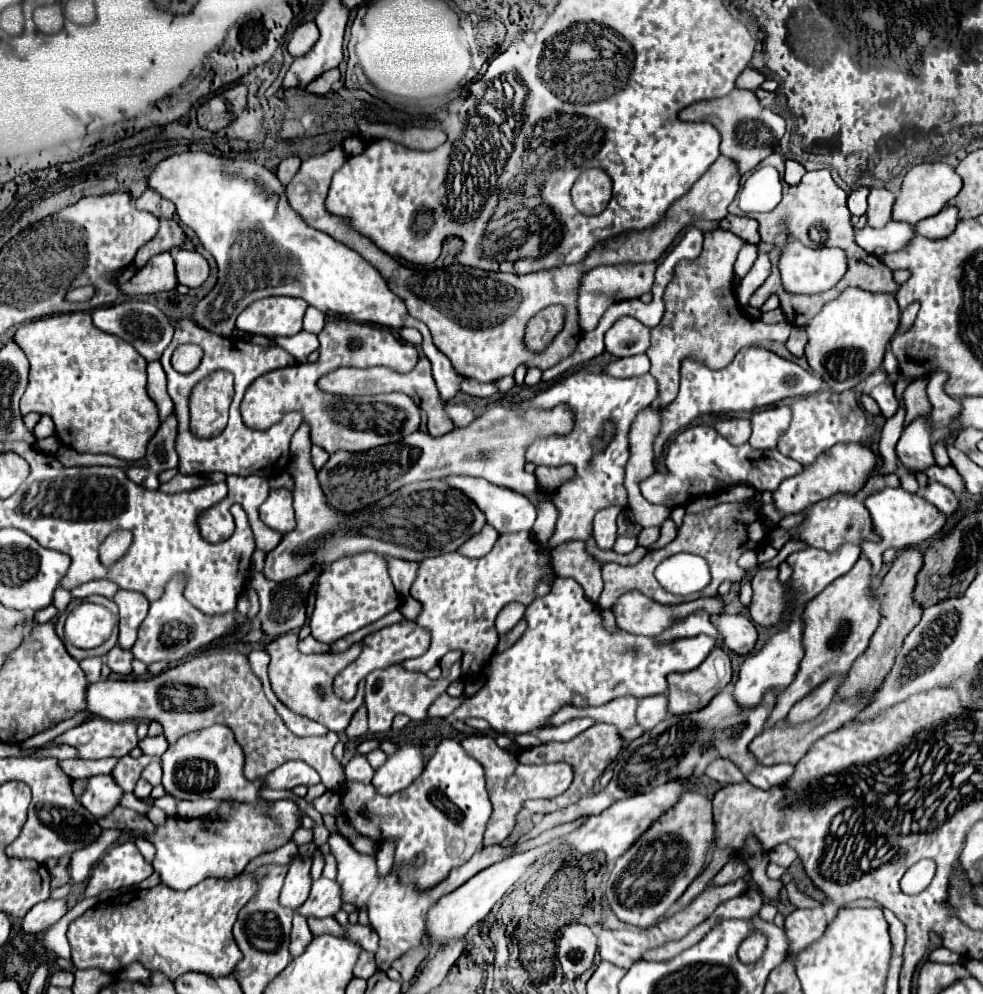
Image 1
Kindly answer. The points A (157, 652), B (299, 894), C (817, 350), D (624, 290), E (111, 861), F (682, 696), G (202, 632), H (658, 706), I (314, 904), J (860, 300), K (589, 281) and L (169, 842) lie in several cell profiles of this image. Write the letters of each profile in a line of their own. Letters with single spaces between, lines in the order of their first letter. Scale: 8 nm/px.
A G
B
C J
D K
E
F
H
I
L

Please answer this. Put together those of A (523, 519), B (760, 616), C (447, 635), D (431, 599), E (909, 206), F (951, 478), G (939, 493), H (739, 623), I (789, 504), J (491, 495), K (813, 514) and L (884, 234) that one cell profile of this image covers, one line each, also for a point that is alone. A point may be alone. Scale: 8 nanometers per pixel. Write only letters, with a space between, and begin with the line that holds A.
A J
B
C D
E
F
G
H
I
K
L

